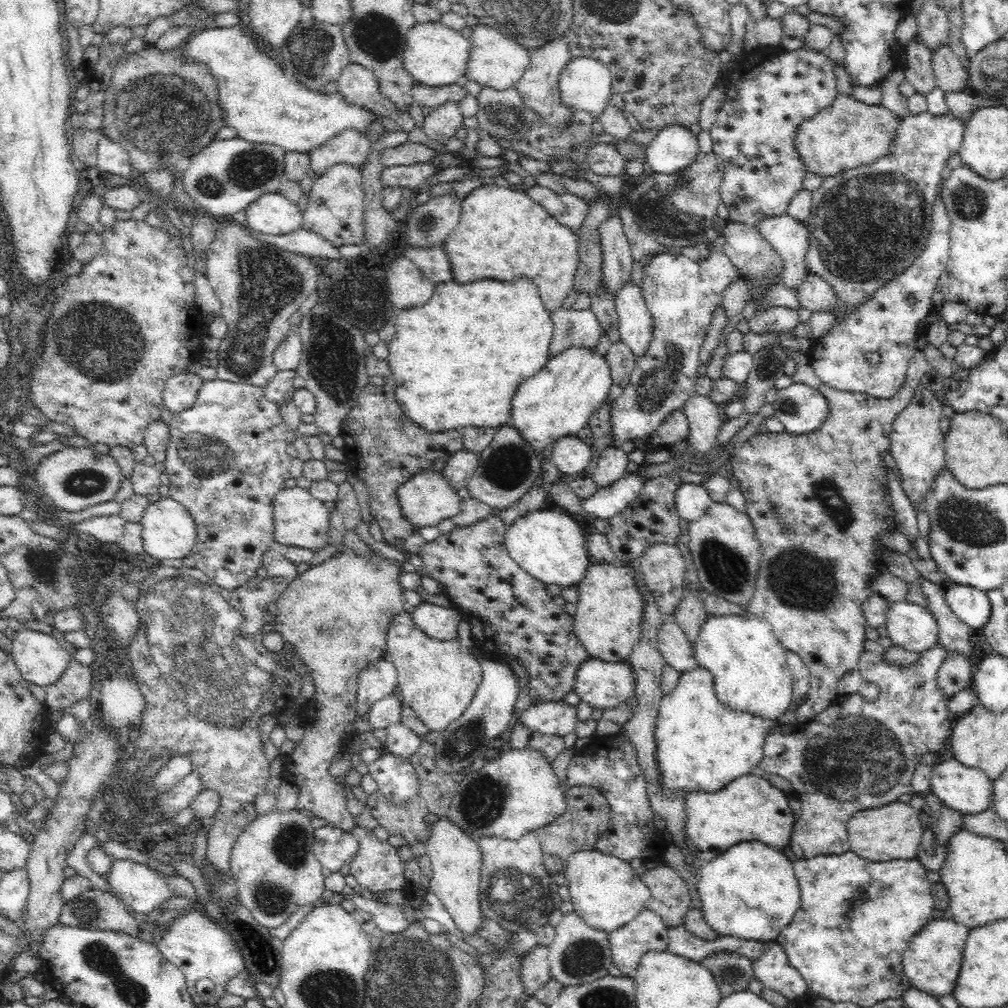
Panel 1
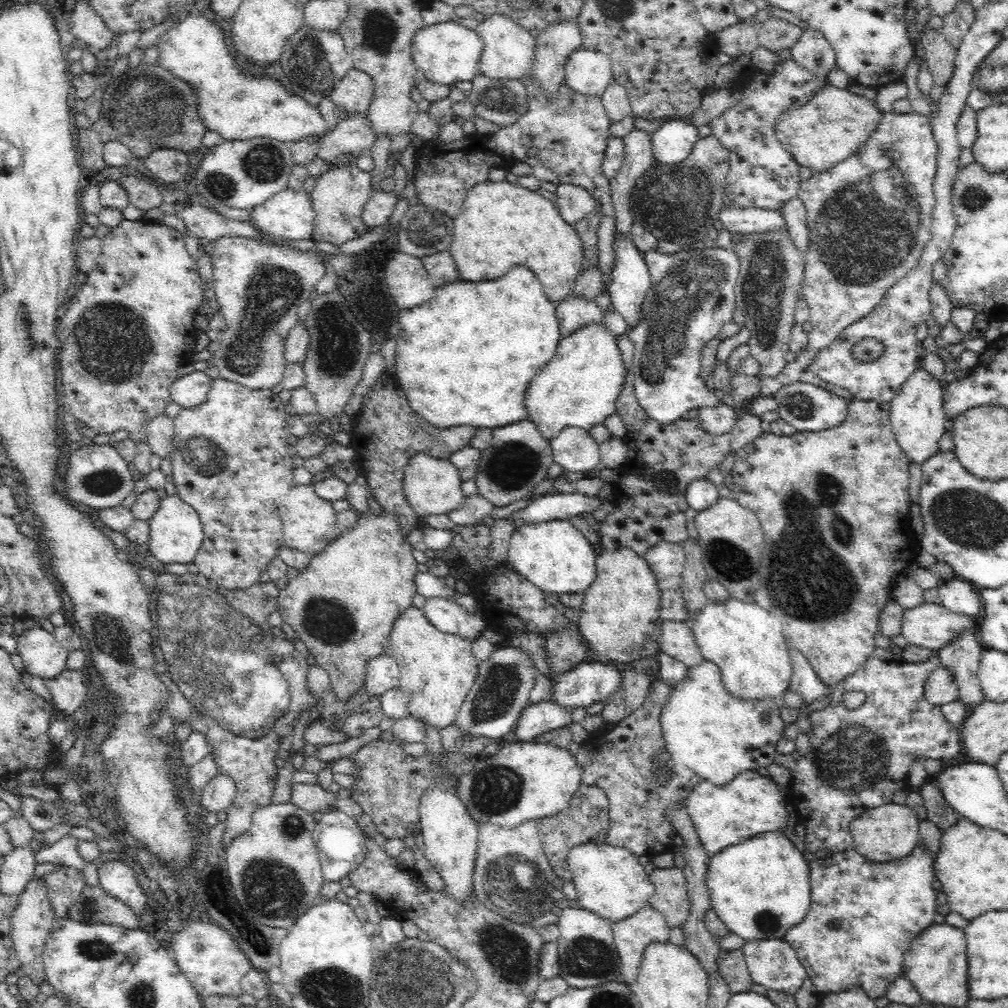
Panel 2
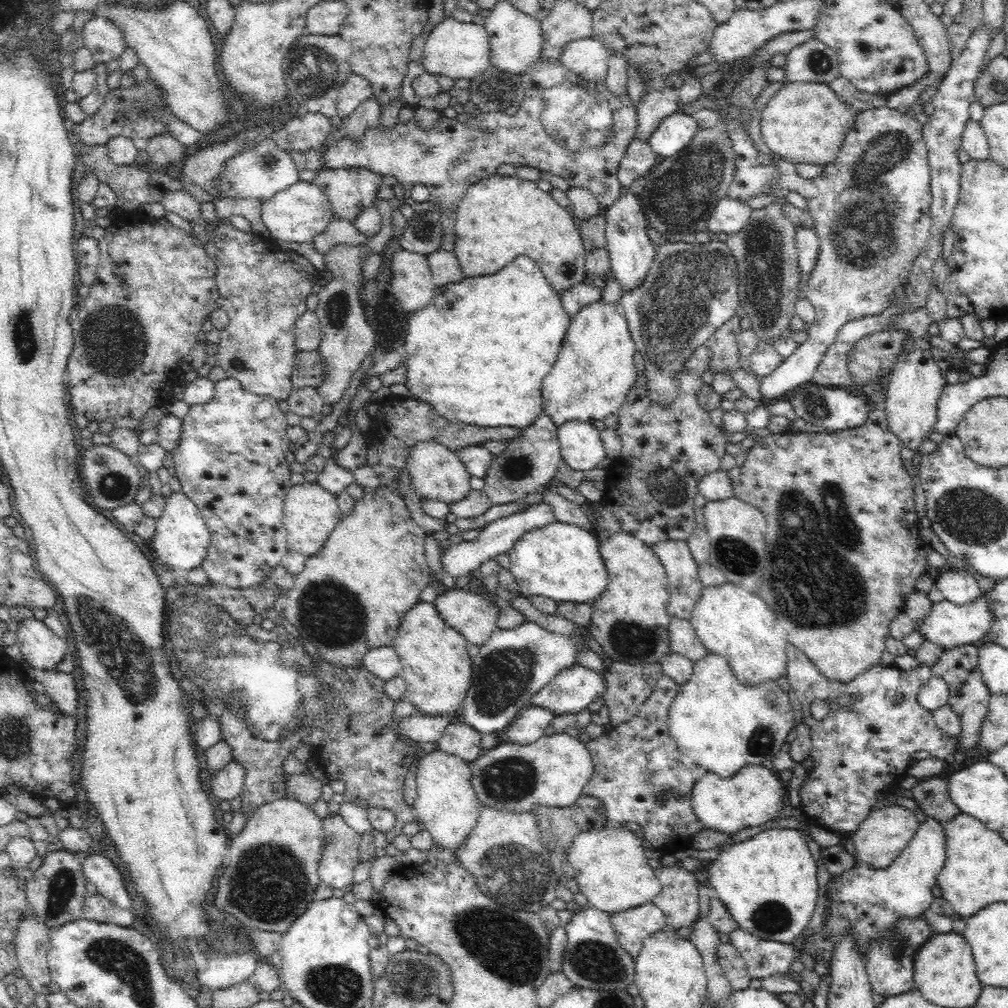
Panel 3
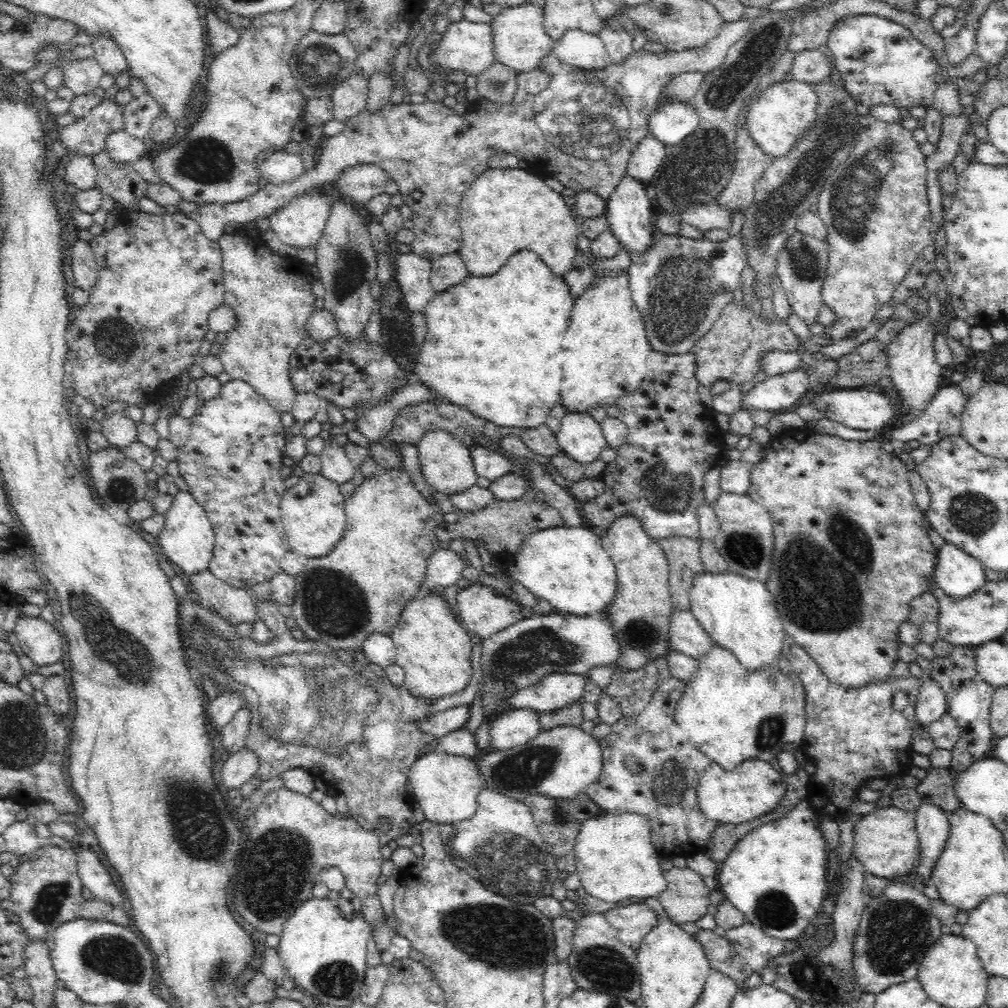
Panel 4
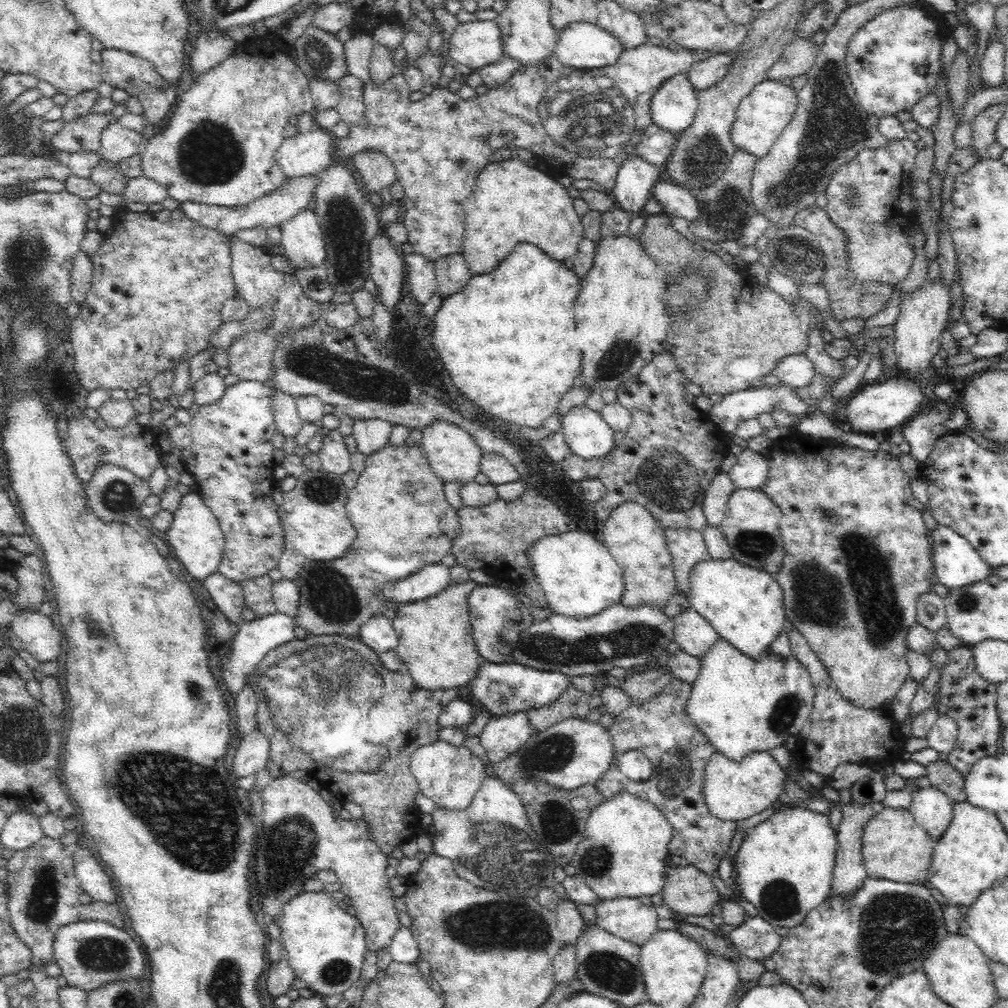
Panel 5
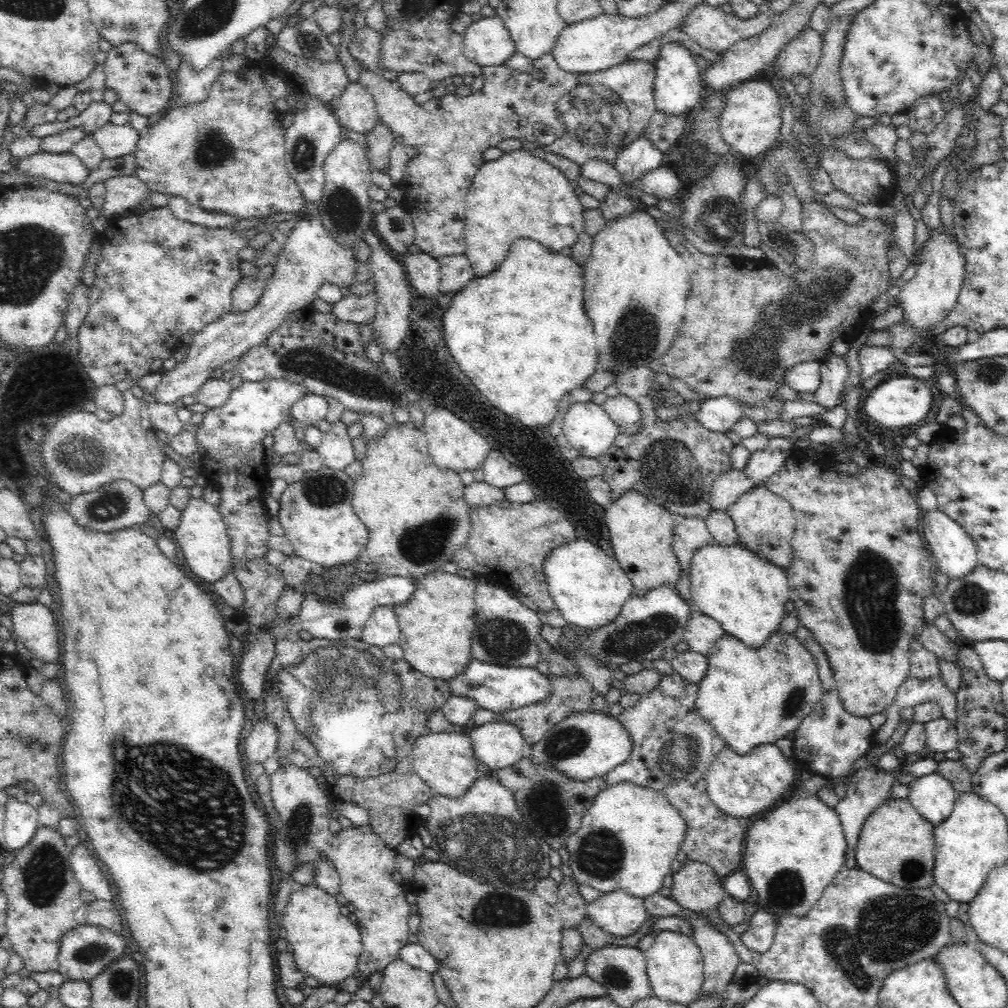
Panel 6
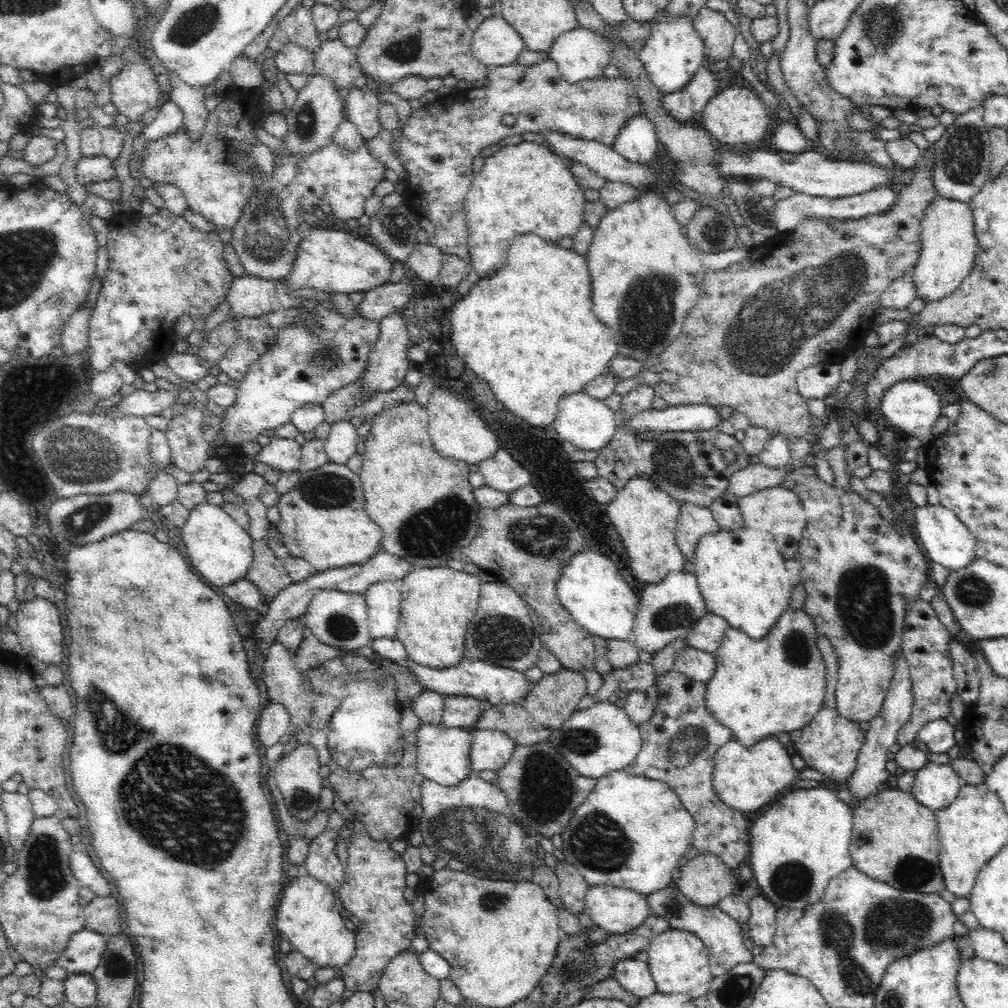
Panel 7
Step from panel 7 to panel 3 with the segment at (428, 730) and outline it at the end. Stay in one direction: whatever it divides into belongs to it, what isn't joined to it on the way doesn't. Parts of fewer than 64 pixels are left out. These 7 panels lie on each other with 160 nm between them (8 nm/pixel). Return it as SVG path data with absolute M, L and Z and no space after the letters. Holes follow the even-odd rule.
M438 747L421 758L416 782L413 810L416 811L419 824L430 833L433 845L448 849L458 858L458 850L474 830L481 809L470 784L470 764L458 756L446 754Z

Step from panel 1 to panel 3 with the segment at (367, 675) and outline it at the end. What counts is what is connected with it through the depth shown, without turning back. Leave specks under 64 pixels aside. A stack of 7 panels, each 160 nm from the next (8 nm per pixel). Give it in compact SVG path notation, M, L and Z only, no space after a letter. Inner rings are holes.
M383 646L371 649L363 658L363 667L380 680L388 682L391 678L400 677L401 662L394 648Z

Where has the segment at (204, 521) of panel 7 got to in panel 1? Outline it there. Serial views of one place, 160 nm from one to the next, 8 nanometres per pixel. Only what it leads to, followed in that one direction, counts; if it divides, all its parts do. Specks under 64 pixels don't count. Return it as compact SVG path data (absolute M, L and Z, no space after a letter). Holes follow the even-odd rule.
M161 498L149 504L139 522L142 525L143 549L150 564L158 564L164 558L176 560L186 558L192 554L192 548L196 540L196 523L182 504L172 498Z

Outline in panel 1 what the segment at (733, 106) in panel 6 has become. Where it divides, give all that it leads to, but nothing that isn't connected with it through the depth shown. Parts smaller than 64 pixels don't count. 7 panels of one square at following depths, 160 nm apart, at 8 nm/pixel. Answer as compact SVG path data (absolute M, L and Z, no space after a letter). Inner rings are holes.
M839 94L830 106L799 125L795 147L809 172L821 177L838 175L860 165L872 165L879 157L886 156L900 120L902 117L881 104L867 105L853 96Z

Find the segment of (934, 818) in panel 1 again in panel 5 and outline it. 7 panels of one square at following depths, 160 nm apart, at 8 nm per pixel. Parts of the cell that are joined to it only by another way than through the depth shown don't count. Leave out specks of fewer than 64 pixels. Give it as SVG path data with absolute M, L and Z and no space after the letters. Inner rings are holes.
M938 759L936 762L925 766L925 776L938 791L946 793L954 803L966 801L964 792L965 777L961 772L956 771L948 761Z

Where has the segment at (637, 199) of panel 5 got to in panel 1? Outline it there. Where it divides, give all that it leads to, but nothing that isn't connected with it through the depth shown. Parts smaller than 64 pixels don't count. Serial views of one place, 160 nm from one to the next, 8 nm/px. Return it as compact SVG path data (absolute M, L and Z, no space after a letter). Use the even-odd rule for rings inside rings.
M628 281L615 296L620 340L632 351L635 361L647 351L653 336L653 320L641 288Z

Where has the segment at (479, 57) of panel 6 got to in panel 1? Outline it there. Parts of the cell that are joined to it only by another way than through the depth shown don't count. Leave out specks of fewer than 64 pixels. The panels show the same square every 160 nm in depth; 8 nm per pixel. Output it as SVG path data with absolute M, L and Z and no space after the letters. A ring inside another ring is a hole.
M437 22L417 23L406 38L406 50L402 65L413 77L416 84L441 87L462 83L466 72L470 52L470 41L461 32L455 32Z

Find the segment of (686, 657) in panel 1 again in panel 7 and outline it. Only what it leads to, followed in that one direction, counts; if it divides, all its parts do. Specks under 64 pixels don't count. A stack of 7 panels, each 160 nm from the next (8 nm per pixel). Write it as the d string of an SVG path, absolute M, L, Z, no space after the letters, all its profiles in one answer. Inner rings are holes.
M709 610L683 637L686 647L715 654L722 643L728 623Z

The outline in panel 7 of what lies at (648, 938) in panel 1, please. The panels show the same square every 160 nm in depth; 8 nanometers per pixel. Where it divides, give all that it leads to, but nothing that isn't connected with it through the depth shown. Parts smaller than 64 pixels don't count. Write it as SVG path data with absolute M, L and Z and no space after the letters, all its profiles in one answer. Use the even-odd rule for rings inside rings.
M592 885L587 890L585 900L584 913L592 919L594 927L603 928L613 935L621 935L639 928L652 915L642 895L626 888L615 888L612 885Z

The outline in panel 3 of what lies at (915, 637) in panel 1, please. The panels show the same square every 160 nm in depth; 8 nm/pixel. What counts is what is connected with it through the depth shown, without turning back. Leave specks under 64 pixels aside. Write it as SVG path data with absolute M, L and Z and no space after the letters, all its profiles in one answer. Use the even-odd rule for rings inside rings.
M982 593L975 601L968 604L955 605L946 599L930 606L930 612L914 622L914 632L922 636L924 641L936 644L941 648L952 649L962 645L980 645L988 634L993 615L990 612L988 598Z

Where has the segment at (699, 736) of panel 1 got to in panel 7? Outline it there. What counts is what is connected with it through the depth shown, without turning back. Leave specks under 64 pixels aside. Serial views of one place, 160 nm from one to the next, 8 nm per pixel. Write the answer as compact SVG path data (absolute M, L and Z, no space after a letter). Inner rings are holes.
M785 610L762 640L752 640L746 633L730 626L726 629L722 643L714 654L714 674L706 681L705 707L714 719L730 729L732 738L742 747L749 749L766 737L800 730L822 708L825 699L826 665L817 648L817 634L813 617L802 610Z

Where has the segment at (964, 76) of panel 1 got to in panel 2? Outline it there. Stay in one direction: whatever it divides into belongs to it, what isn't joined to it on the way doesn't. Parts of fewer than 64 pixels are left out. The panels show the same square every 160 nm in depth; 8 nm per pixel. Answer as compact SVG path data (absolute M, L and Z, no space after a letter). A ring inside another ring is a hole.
M934 30L926 32L921 42L925 48L924 59L932 71L935 84L945 87L955 69L957 49L939 31Z

